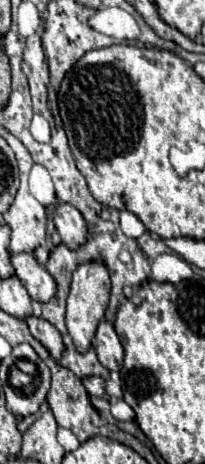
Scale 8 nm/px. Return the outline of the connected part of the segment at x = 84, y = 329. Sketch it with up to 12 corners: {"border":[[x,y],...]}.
{"border":[[104,262],[72,274],[66,326],[88,350],[110,298]]}

